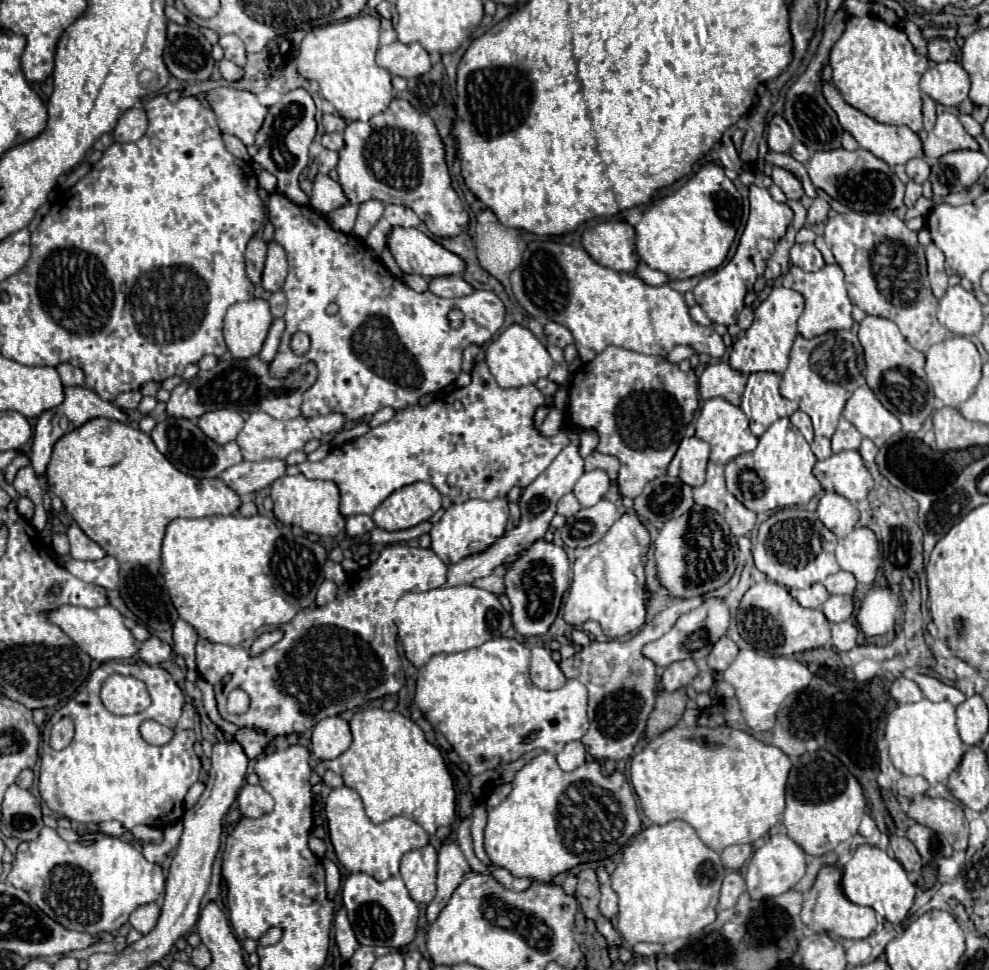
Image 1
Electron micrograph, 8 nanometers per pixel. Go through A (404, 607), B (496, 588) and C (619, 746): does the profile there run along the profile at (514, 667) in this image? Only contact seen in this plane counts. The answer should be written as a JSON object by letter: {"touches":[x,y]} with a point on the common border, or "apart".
{"A":{"touches":[462,650]},"B":"apart","C":{"touches":[587,703]}}

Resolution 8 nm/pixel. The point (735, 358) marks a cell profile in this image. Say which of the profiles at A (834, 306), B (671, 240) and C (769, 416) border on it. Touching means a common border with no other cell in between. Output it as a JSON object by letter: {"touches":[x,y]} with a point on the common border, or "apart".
{"A":{"touches":[804,304]},"B":"apart","C":{"touches":[765,371]}}

